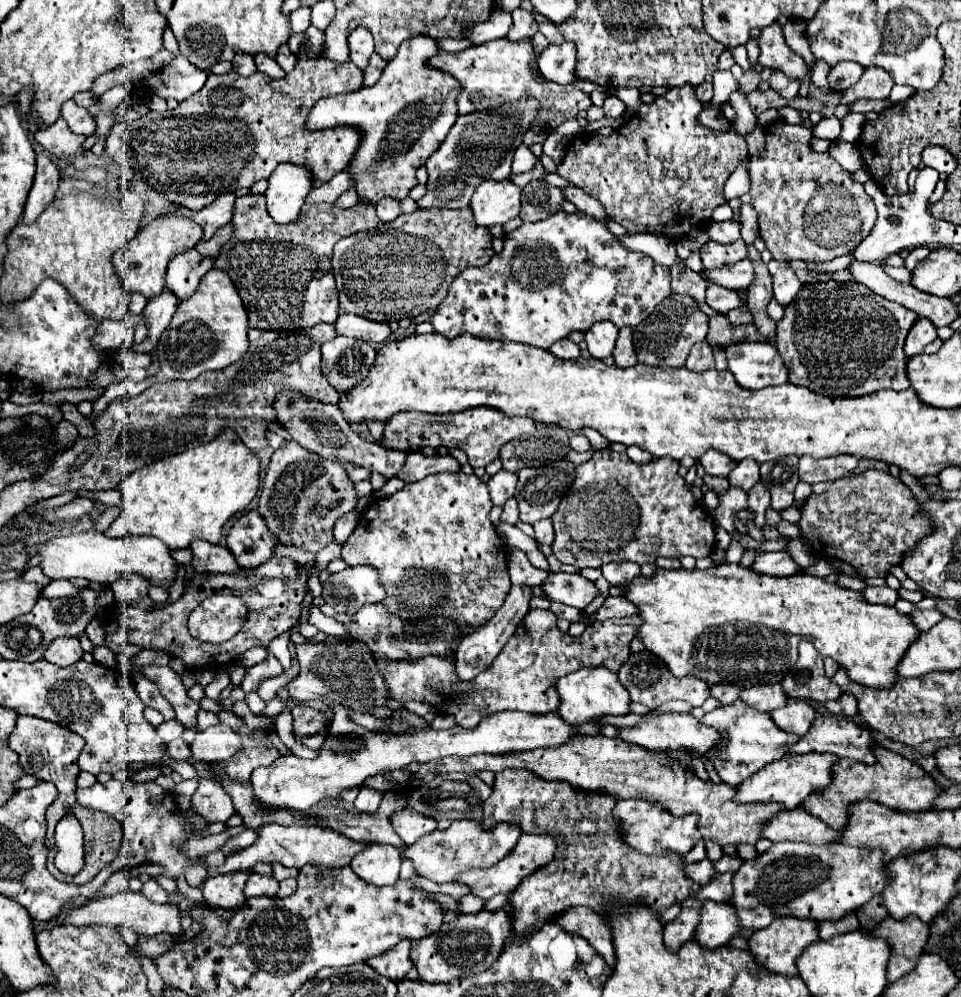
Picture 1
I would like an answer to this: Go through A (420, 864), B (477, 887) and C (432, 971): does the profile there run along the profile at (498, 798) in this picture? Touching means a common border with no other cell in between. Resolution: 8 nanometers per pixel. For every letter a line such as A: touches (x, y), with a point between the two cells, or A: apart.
A: touches (501, 822)
B: touches (550, 836)
C: touches (510, 922)

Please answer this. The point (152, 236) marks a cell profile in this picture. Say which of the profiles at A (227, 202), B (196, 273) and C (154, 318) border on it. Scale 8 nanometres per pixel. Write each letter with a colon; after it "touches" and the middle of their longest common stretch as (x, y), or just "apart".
A: touches (201, 227)
B: touches (172, 259)
C: touches (157, 294)

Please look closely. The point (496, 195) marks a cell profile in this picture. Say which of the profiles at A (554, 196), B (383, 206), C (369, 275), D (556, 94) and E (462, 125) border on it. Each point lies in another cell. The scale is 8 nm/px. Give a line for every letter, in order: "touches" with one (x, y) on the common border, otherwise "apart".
A: touches (520, 202)
B: apart
C: touches (475, 220)
D: apart
E: touches (481, 183)

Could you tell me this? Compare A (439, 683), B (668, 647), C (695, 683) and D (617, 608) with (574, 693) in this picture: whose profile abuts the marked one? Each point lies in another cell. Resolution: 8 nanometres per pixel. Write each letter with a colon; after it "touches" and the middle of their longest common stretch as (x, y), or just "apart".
A: touches (576, 671)
B: apart
C: touches (623, 686)
D: apart

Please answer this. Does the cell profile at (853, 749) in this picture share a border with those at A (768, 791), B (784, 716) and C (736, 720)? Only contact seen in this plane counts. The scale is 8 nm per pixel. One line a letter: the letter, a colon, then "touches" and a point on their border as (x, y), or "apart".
A: touches (817, 752)
B: touches (810, 725)
C: touches (794, 743)

